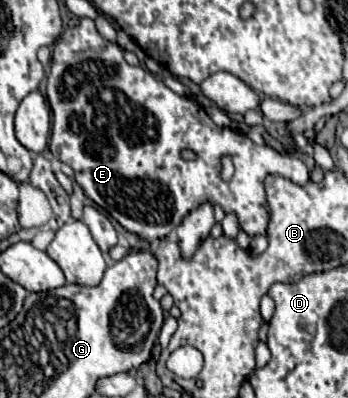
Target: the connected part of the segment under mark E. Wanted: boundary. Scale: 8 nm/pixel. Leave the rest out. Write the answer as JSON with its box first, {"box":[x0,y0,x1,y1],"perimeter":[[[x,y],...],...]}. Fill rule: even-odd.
{"box":[47,19,309,243],"perimeter":[[[81,19],[77,27],[63,31],[55,43],[51,73],[47,77],[47,97],[53,111],[49,151],[75,171],[75,181],[91,201],[107,211],[125,231],[139,235],[147,243],[171,235],[201,201],[209,201],[225,213],[237,215],[239,227],[249,237],[267,235],[269,207],[263,185],[265,177],[279,175],[295,185],[309,181],[309,169],[301,159],[277,153],[267,145],[257,145],[247,135],[229,127],[217,127],[197,101],[173,93],[149,69],[127,65],[123,49],[117,43],[105,41],[91,19]],[[185,149],[193,151],[195,159],[183,159],[181,151]],[[223,157],[231,157],[235,165],[229,181],[221,177]]]}

